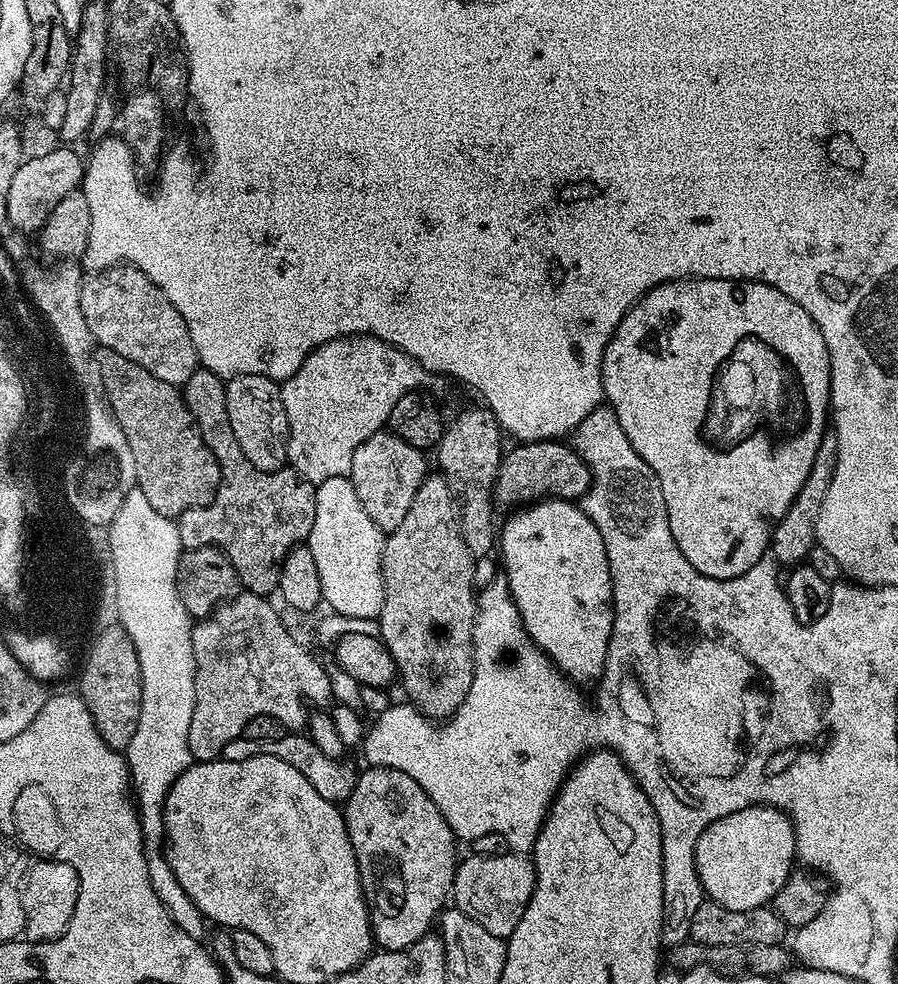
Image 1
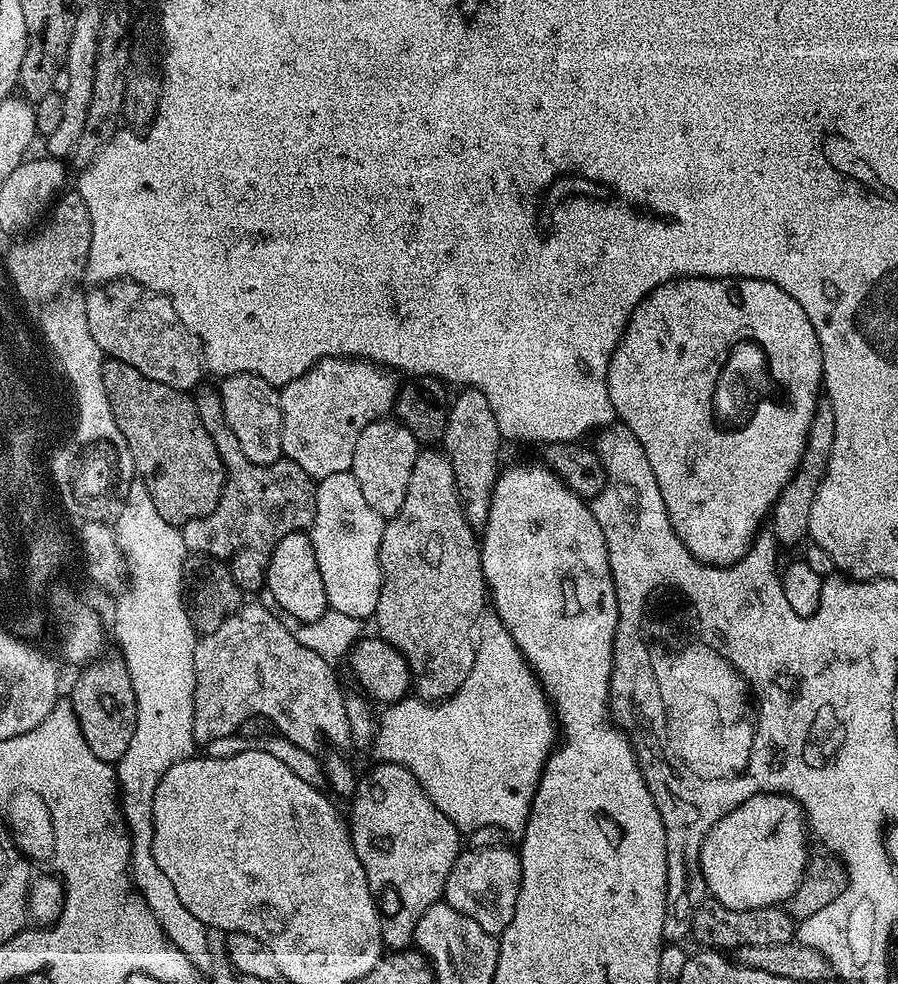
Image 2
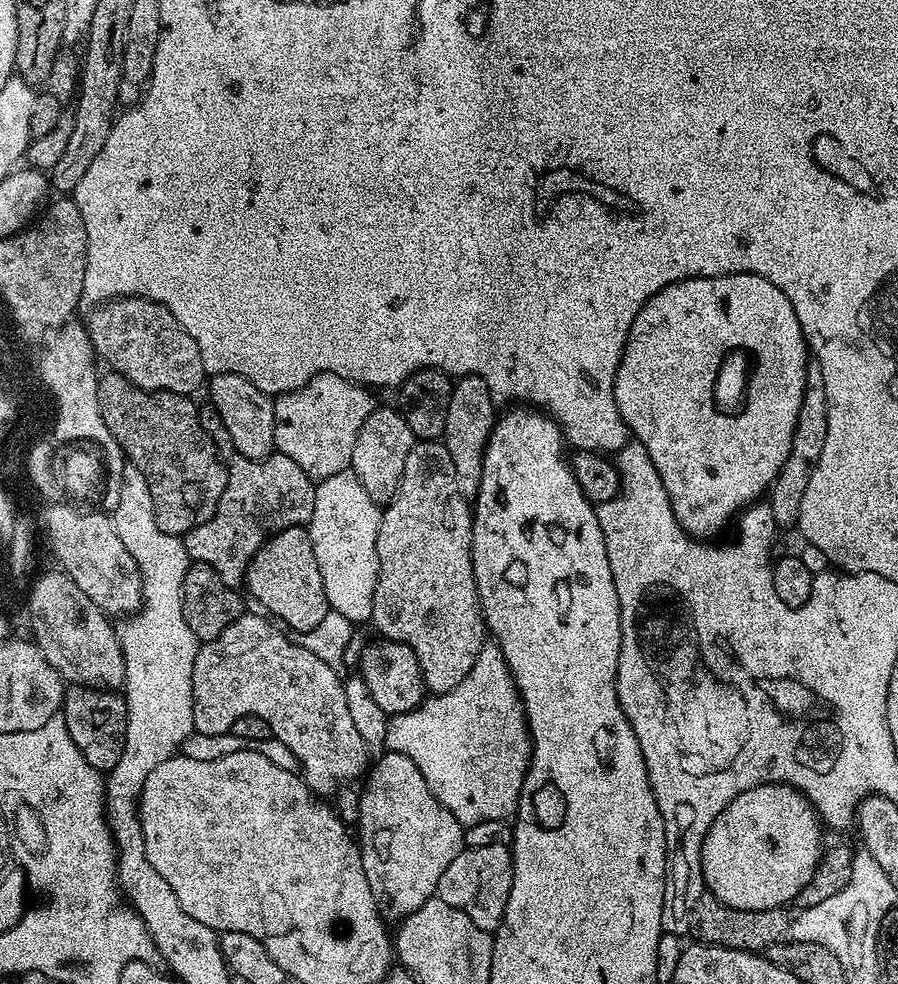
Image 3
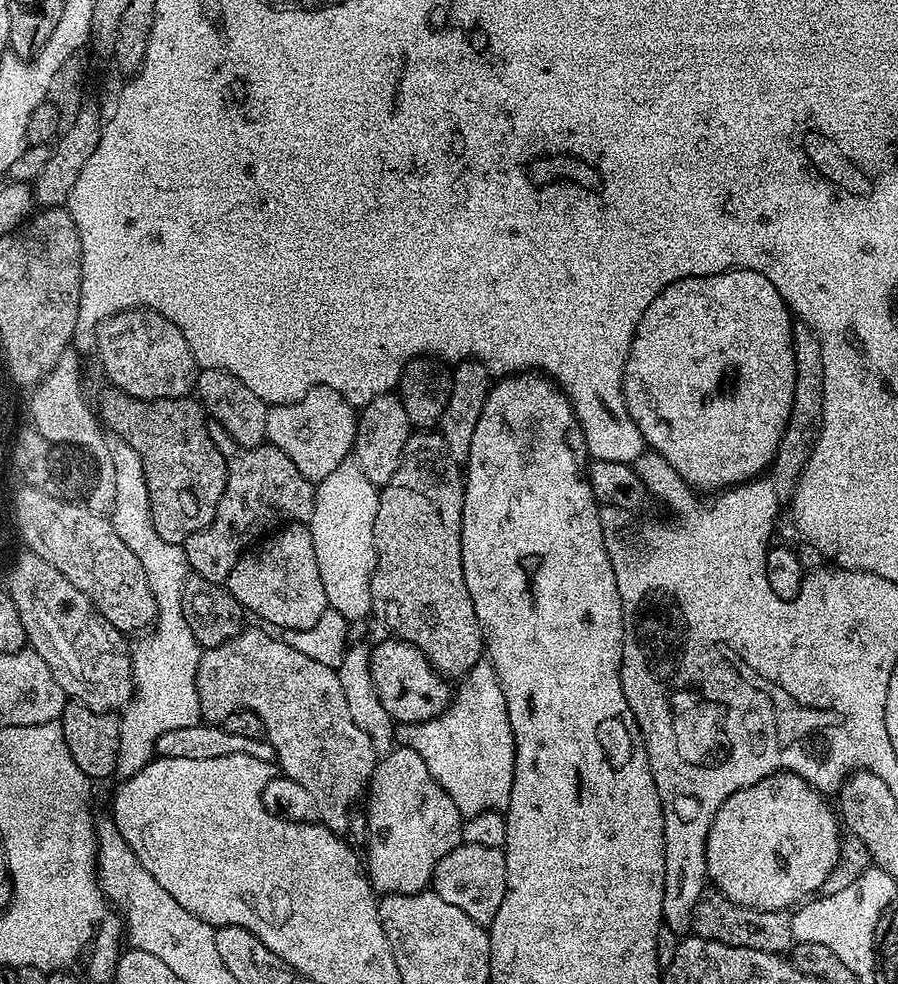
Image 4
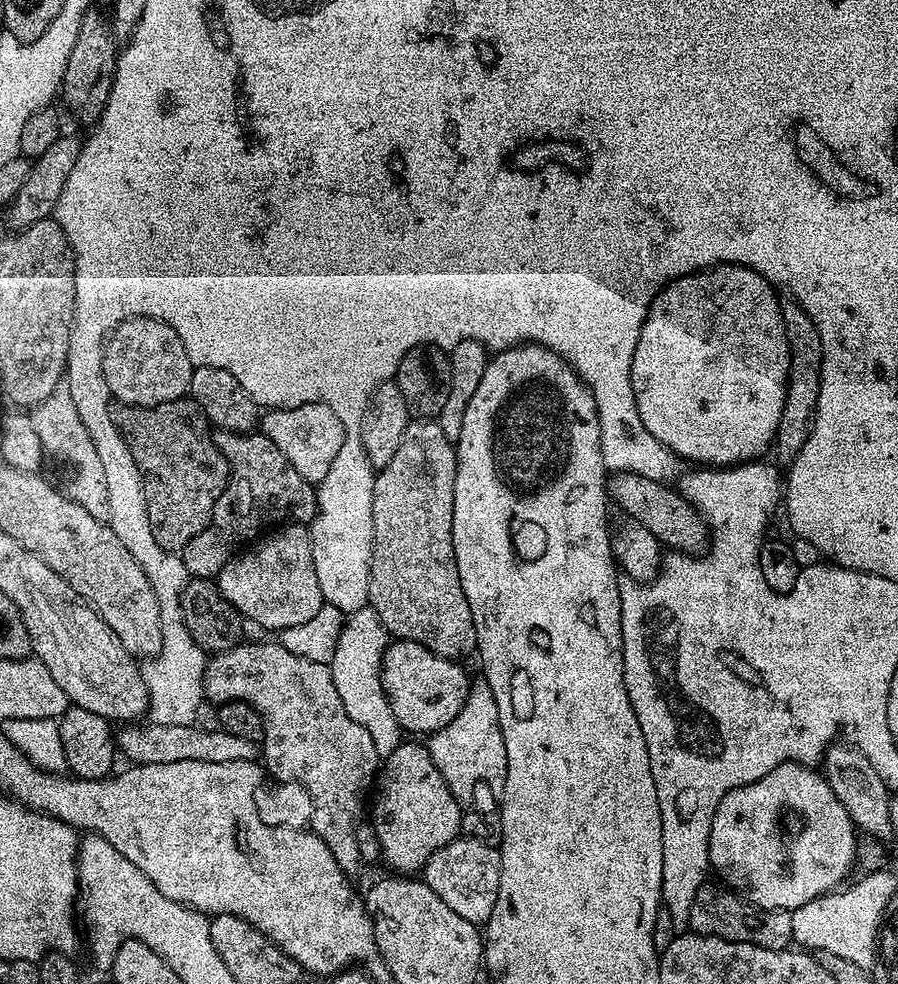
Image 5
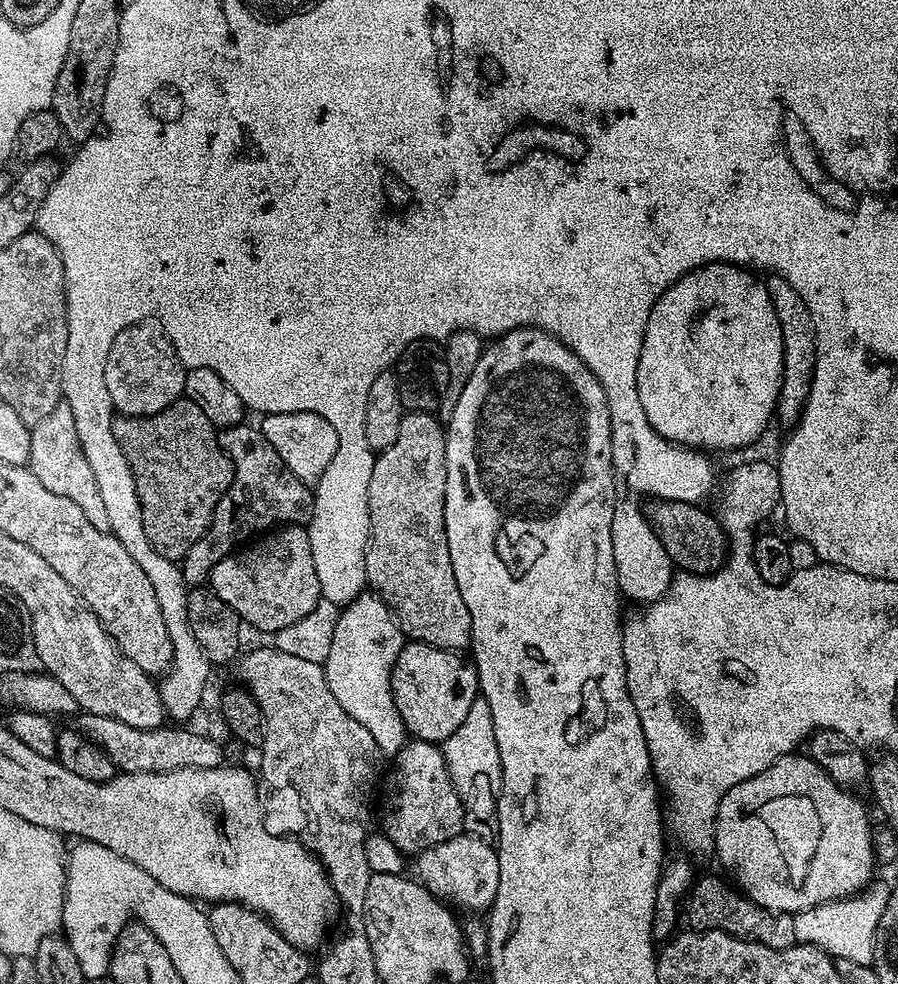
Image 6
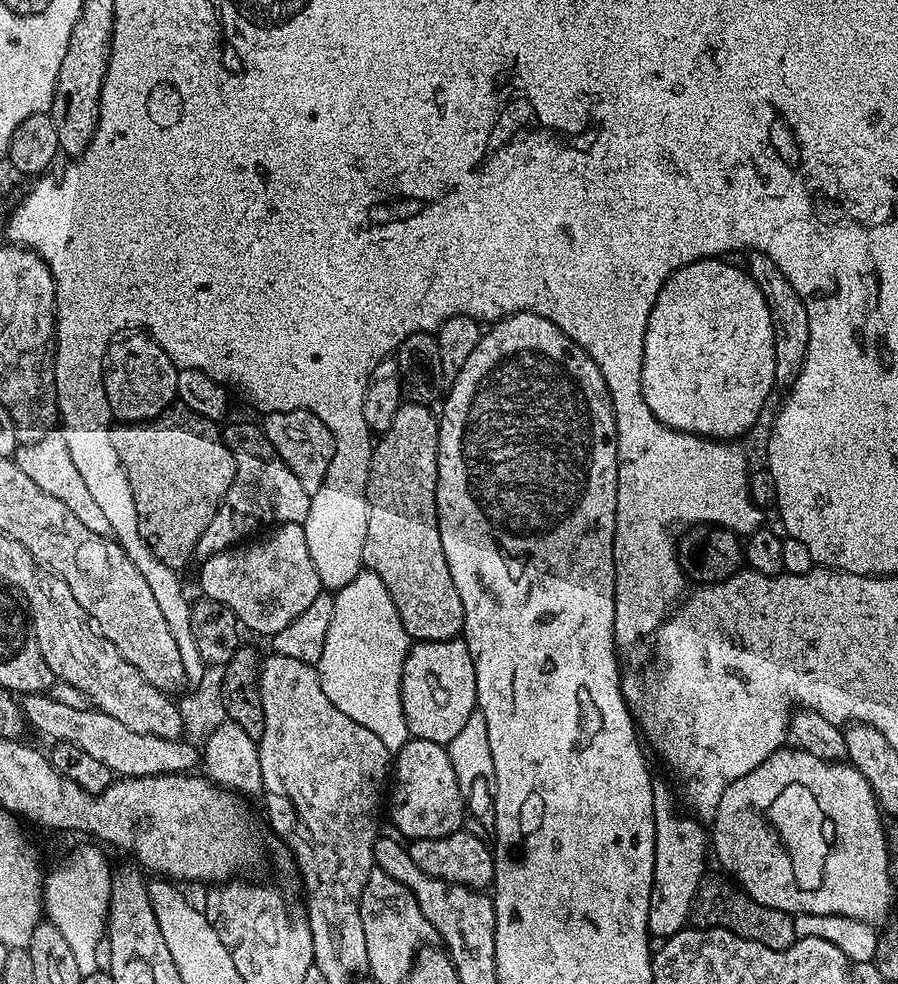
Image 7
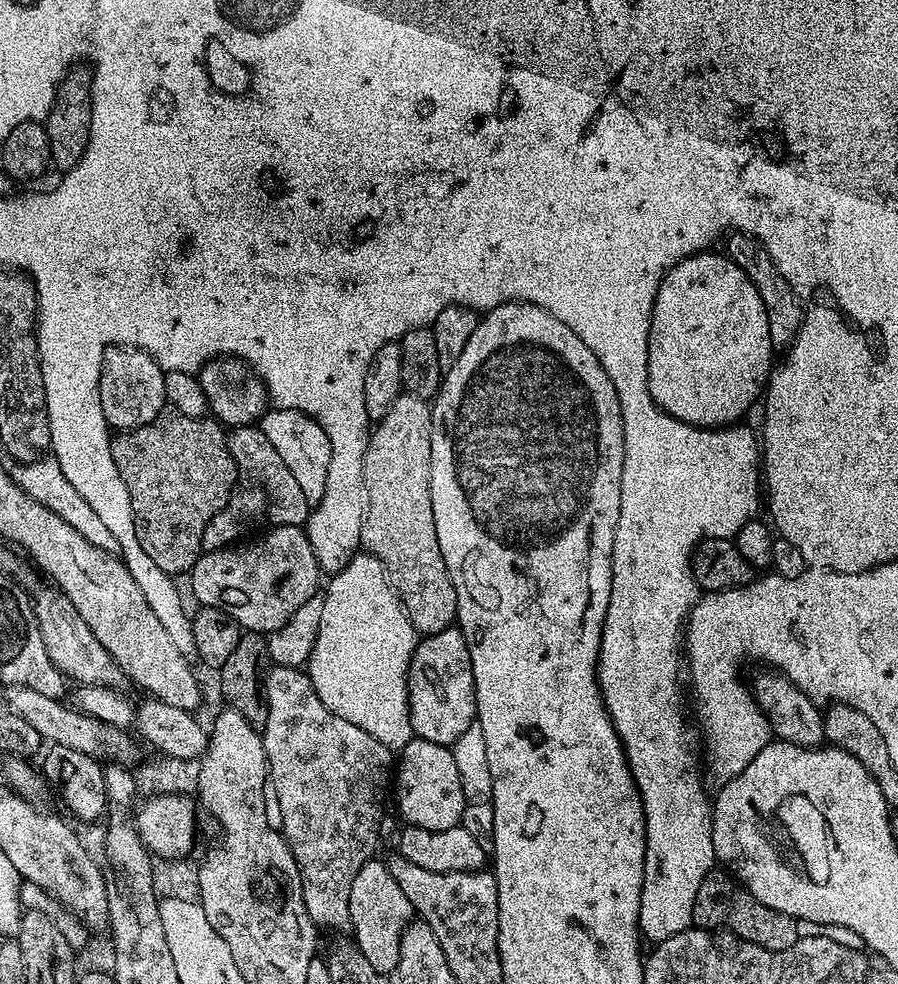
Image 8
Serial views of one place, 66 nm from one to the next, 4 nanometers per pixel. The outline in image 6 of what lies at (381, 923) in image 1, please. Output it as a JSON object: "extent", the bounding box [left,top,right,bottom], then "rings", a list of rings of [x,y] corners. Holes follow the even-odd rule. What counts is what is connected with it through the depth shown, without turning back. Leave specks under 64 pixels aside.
{"extent":[378,739,464,854],"rings":[[[409,739],[401,751],[391,757],[390,764],[392,769],[389,772],[387,769],[382,784],[384,805],[378,808],[378,824],[380,820],[383,835],[394,842],[400,852],[419,854],[464,832],[464,801],[456,793],[439,743]]]}

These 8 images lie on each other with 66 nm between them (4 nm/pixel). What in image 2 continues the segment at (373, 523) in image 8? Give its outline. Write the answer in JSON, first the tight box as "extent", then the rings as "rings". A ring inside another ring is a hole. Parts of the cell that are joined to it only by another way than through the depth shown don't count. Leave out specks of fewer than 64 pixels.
{"extent":[374,446,486,702],"rings":[[[432,446],[425,447],[416,455],[414,470],[410,474],[410,486],[406,488],[406,502],[402,502],[402,510],[398,510],[398,514],[391,517],[384,525],[382,542],[380,543],[380,597],[378,598],[378,606],[374,617],[374,623],[380,627],[377,628],[379,635],[383,636],[386,643],[397,648],[406,658],[408,669],[412,671],[412,688],[419,699],[425,702],[446,700],[459,690],[462,682],[466,682],[466,678],[474,666],[476,631],[481,615],[485,611],[484,604],[486,608],[486,585],[482,574],[478,536],[474,529],[468,525],[464,507],[460,505],[460,496],[456,493],[456,479],[454,478],[452,464],[443,451]]]}

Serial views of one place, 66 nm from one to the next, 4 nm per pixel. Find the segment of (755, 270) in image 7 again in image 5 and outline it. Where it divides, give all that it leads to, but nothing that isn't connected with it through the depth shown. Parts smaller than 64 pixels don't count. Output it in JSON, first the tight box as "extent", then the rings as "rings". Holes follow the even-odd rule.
{"extent":[774,298,822,466],"rings":[[[791,298],[780,301],[782,310],[782,326],[786,326],[786,342],[790,354],[790,370],[786,398],[782,406],[782,418],[778,418],[778,430],[774,441],[774,452],[780,455],[779,463],[787,466],[800,453],[804,439],[812,431],[812,420],[816,416],[816,403],[820,389],[820,371],[822,370],[822,338],[818,338],[818,330],[814,322],[810,322],[810,314],[802,310],[800,303]]]}

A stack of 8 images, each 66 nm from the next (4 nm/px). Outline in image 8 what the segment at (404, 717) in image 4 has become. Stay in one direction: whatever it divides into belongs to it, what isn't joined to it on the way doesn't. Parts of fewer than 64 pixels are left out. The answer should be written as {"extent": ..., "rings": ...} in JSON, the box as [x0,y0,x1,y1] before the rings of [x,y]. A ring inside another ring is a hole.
{"extent":[408,626,476,744],"rings":[[[453,626],[417,643],[408,667],[408,709],[412,731],[426,742],[455,744],[476,720],[476,687],[470,650],[459,627]]]}

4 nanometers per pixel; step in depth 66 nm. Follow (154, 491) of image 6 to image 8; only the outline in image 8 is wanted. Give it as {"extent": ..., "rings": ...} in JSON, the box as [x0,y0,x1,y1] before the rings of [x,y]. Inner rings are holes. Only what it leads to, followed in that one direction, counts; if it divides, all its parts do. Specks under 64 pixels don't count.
{"extent":[111,410,236,574],"rings":[[[165,410],[158,418],[154,418],[149,424],[143,424],[131,430],[120,430],[111,437],[112,457],[114,466],[118,466],[118,474],[122,474],[122,482],[130,494],[130,506],[132,507],[132,517],[134,518],[134,530],[138,534],[138,542],[142,542],[142,550],[146,550],[146,558],[151,558],[154,566],[158,566],[163,572],[177,574],[176,572],[187,573],[196,565],[198,557],[201,555],[202,534],[206,534],[206,526],[228,505],[228,500],[232,496],[232,491],[236,485],[236,463],[228,449],[228,438],[225,429],[212,418],[190,418],[186,414],[175,410]]]}

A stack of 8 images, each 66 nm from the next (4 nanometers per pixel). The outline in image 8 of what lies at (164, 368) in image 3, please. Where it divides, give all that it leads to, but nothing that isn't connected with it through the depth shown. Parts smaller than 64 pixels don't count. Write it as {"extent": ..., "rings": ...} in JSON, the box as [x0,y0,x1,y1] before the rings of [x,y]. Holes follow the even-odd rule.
{"extent":[100,346,168,430],"rings":[[[109,346],[104,349],[100,357],[100,401],[102,402],[102,414],[106,418],[109,429],[131,430],[149,424],[160,413],[165,411],[168,395],[166,394],[166,382],[164,381],[165,369],[158,366],[158,362],[148,352],[140,348],[127,346]]]}

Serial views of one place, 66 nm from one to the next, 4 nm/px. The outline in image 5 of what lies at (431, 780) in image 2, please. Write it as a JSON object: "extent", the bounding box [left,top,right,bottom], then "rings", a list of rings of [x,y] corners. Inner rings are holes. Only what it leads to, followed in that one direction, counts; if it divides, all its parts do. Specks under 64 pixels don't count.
{"extent":[426,682,506,801],"rings":[[[477,682],[469,687],[466,702],[462,710],[458,710],[458,718],[442,726],[442,730],[431,733],[427,737],[426,747],[430,758],[434,758],[438,774],[442,774],[456,800],[471,801],[478,786],[487,786],[492,790],[503,789],[506,778],[506,746],[502,742],[498,706],[487,684]]]}

